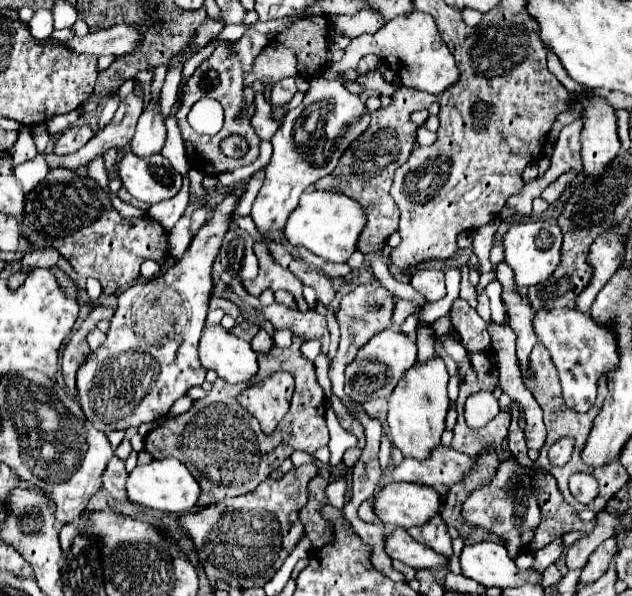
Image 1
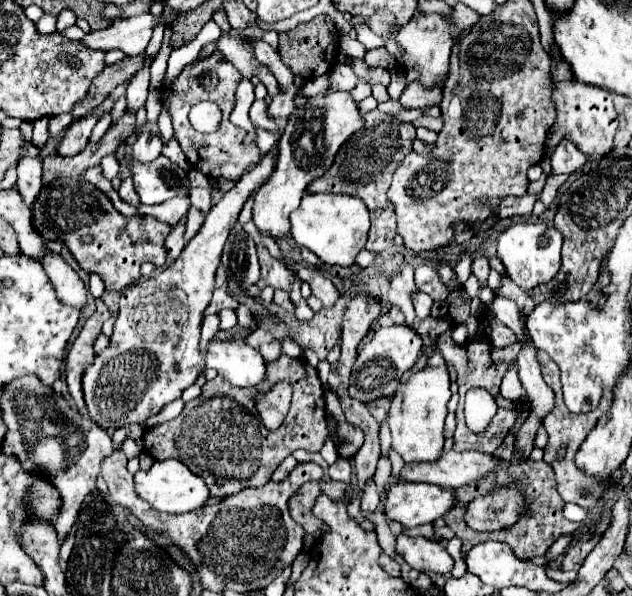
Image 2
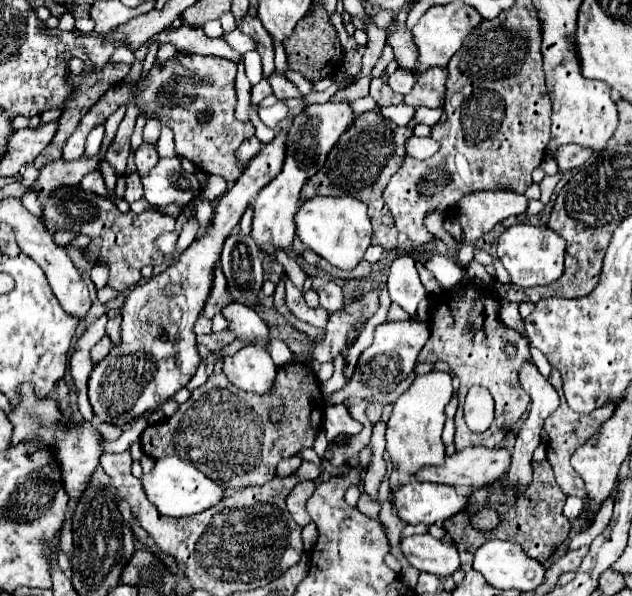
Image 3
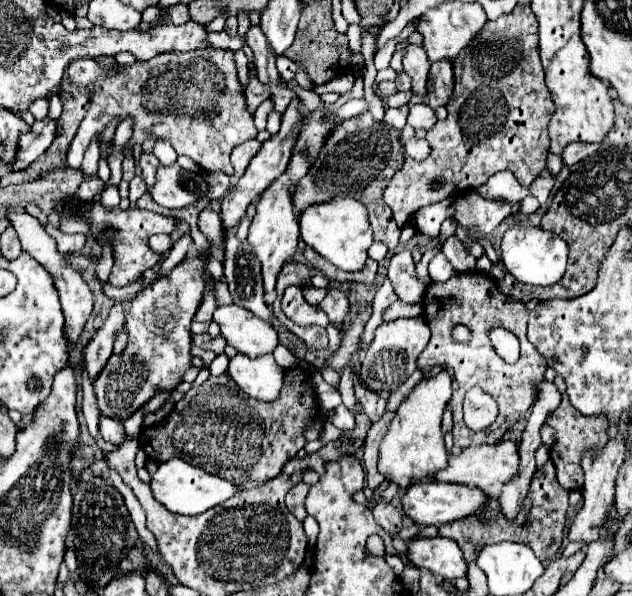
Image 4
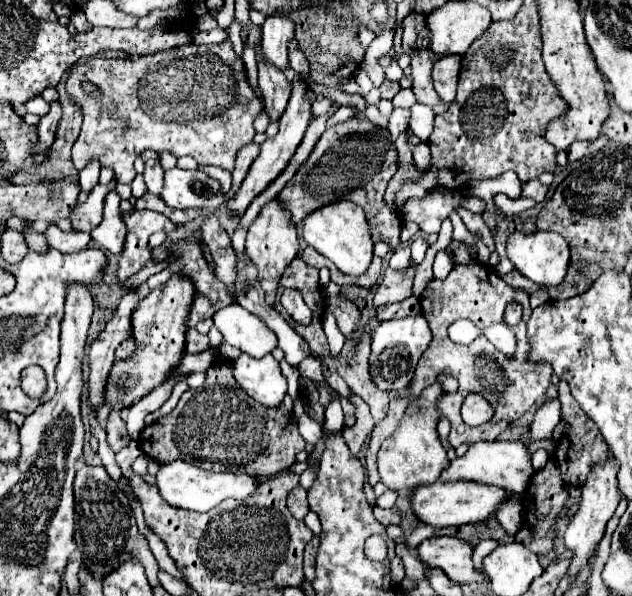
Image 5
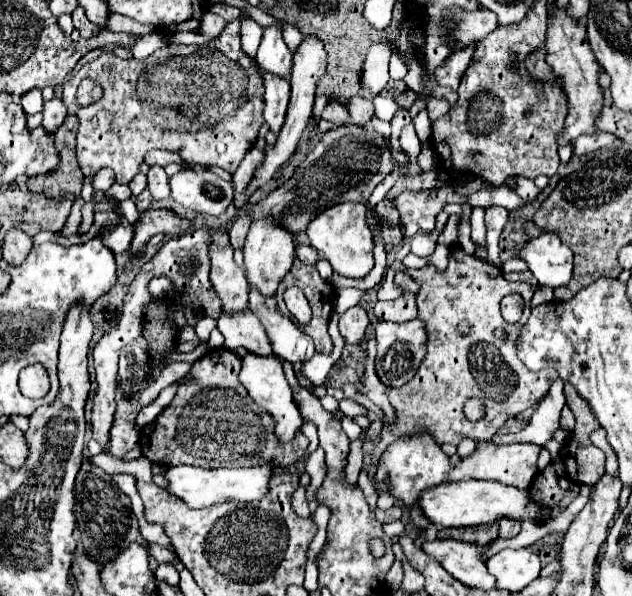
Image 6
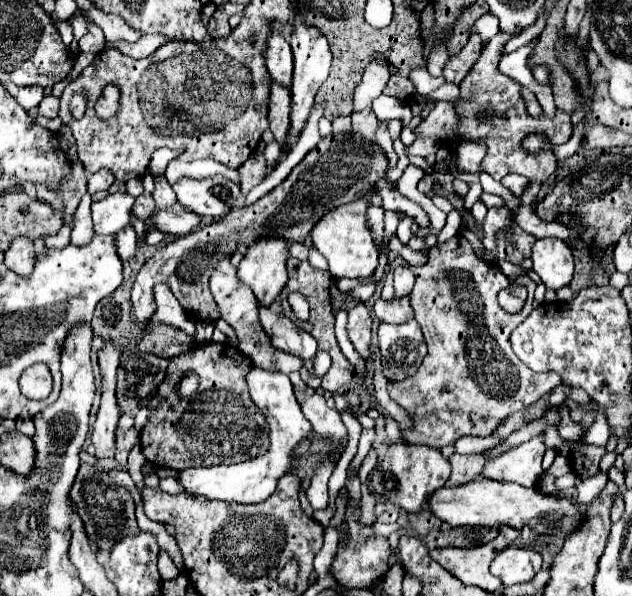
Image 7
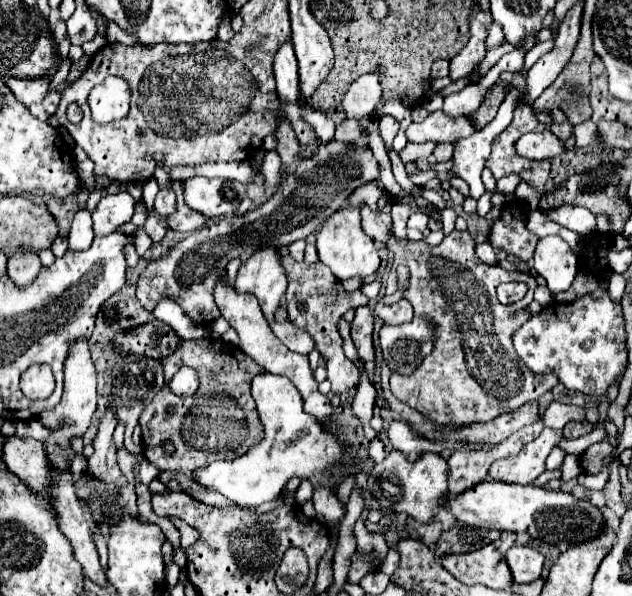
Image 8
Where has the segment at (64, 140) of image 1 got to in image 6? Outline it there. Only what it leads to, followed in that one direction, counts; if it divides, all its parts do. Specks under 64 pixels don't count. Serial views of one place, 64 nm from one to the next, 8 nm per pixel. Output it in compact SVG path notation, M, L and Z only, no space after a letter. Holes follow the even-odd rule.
M236 20L236 22L228 24L226 30L224 30L218 38L214 38L214 40L210 40L208 44L202 44L202 46L198 46L198 44L190 44L190 46L184 46L184 44L168 44L166 48L160 48L160 50L156 50L154 54L150 54L146 60L134 60L134 58L122 60L122 58L118 58L118 56L114 56L114 54L110 54L110 52L108 52L108 54L102 54L102 56L98 56L94 62L84 64L84 66L64 84L62 102L64 102L66 110L68 110L68 114L70 114L70 110L74 110L74 114L78 116L78 122L80 122L78 134L76 134L76 158L78 158L78 164L80 164L80 168L82 168L82 172L84 172L86 176L92 176L92 174L96 174L100 168L108 166L108 168L112 168L112 170L116 172L116 182L118 182L118 184L128 184L128 182L140 172L140 164L142 164L146 152L152 150L152 148L168 148L168 150L172 150L172 152L180 152L182 160L186 160L186 162L220 166L220 168L224 168L226 172L234 174L236 168L238 168L238 164L242 162L244 154L254 146L256 136L258 136L258 130L260 130L260 126L264 124L264 116L262 116L262 112L264 112L264 72L260 70L260 66L256 64L254 58L250 58L250 56L246 56L246 52L242 52L242 44L240 44L240 20ZM84 78L88 78L88 80L92 80L92 82L96 82L96 84L100 84L100 86L102 86L102 96L100 96L96 102L92 102L90 106L78 108L76 102L74 102L74 96L76 96L76 90L78 90L78 86L80 86L80 82L82 82Z

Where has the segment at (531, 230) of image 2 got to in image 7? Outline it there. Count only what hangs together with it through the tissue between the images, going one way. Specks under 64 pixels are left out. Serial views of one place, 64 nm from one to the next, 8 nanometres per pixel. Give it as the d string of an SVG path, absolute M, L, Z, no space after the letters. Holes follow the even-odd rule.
M558 238L536 240L532 248L532 268L550 290L560 290L572 282L572 248Z

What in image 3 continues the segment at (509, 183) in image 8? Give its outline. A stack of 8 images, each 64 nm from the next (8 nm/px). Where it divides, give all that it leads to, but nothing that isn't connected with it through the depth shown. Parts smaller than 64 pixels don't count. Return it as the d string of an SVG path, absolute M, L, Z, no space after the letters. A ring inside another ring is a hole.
M556 174L556 176L546 176L546 178L540 182L540 192L542 192L540 202L542 202L542 204L546 204L546 202L550 200L550 196L552 196L552 192L554 192L554 186L558 184L558 180L560 180L560 174Z

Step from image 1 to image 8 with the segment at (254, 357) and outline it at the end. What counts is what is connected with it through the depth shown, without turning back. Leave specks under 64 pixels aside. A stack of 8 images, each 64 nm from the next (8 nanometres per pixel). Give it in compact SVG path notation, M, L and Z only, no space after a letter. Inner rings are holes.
M268 372L260 374L252 380L252 398L258 406L258 416L264 426L264 438L248 448L244 456L236 460L212 462L208 468L196 472L196 480L202 486L218 490L228 500L240 506L258 506L278 498L288 486L290 478L330 480L336 472L340 472L348 446L340 442L336 434L328 432L316 416L302 410L304 400L290 380Z

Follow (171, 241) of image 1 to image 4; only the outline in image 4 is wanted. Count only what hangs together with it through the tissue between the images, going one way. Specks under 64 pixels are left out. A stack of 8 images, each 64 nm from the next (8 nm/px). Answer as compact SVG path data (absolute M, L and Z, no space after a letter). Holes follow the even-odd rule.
M154 234L152 238L150 238L150 248L154 250L154 252L158 252L158 254L164 254L168 248L170 248L170 236L168 234Z

